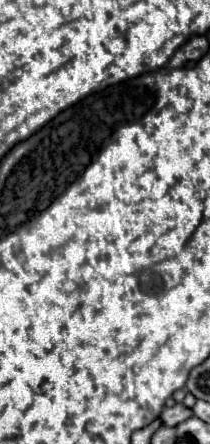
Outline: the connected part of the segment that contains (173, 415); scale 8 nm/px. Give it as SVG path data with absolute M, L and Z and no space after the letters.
M177 403L175 407L165 407L161 413L161 425L165 427L175 427L177 423L183 423L185 419L189 419L193 413L191 409L185 409L181 403Z

